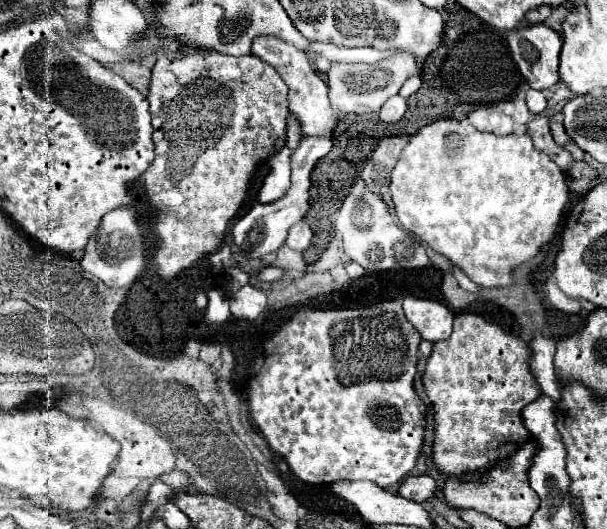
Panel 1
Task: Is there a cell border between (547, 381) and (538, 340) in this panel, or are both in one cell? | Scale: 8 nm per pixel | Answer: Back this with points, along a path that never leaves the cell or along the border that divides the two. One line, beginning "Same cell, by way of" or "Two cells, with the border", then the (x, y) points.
Same cell, by way of (548, 356)

